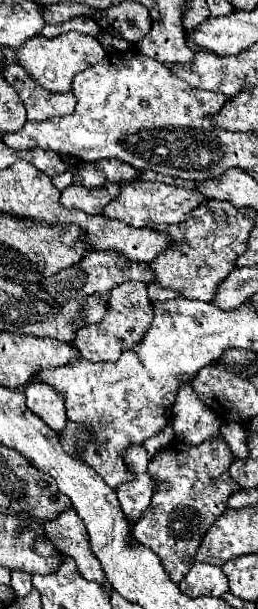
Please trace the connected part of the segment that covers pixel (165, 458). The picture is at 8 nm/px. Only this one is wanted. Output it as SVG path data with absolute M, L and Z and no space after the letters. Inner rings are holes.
M173 440L157 458L149 462L149 474L161 480L159 490L153 494L151 506L147 508L143 520L133 526L133 536L153 548L161 558L161 564L175 584L181 584L185 572L193 564L193 556L207 534L207 528L223 514L231 492L241 490L235 480L227 474L233 460L229 446L219 440L209 440L195 448Z

